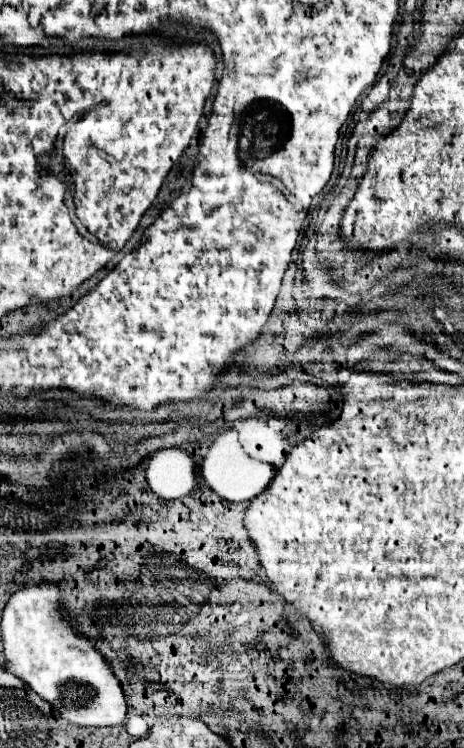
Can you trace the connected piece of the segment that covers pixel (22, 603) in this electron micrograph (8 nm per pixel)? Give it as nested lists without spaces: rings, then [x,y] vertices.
[[[55,584],[21,586],[9,598],[3,610],[5,668],[47,700],[57,718],[81,726],[119,726],[127,714],[119,680],[93,644],[77,636],[67,620],[63,620],[59,598],[61,592]]]

